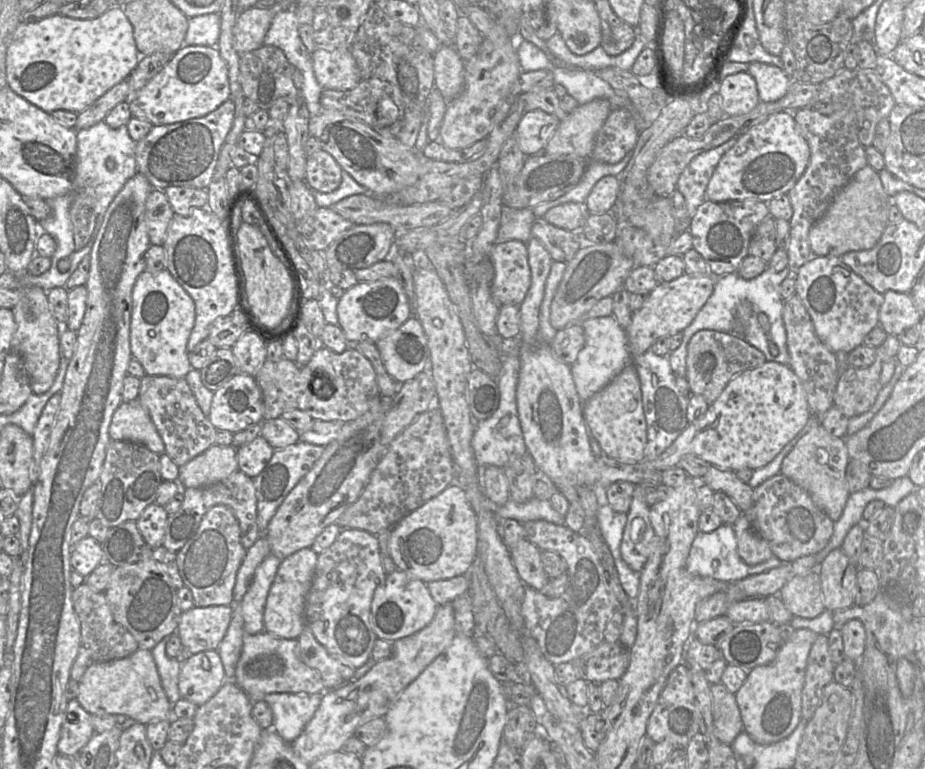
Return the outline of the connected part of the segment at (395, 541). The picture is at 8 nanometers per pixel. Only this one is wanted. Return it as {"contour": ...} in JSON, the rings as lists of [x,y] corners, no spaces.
{"contour":[[[452,483],[396,524],[389,552],[398,569],[425,583],[468,575],[478,553],[478,528],[476,514],[462,487]]]}

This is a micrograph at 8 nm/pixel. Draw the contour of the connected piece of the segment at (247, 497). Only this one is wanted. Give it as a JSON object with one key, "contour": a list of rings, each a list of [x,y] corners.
{"contour":[[[240,470],[234,471],[227,478],[204,487],[184,488],[184,499],[180,508],[172,514],[169,514],[166,521],[163,549],[177,552],[197,531],[202,517],[207,511],[219,504],[226,505],[234,512],[241,531],[241,544],[245,549],[251,547],[261,536],[257,524],[257,497],[253,479]]]}

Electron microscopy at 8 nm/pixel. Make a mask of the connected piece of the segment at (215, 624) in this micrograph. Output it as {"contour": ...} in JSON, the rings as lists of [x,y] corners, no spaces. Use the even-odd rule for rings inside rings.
{"contour":[[[233,606],[192,607],[182,612],[176,633],[193,654],[217,650],[233,614]]]}

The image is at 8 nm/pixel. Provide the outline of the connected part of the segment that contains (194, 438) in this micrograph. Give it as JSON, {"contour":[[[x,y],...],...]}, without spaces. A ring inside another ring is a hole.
{"contour":[[[145,374],[141,378],[138,400],[153,421],[164,443],[165,453],[178,467],[185,465],[188,461],[215,444],[217,429],[203,414],[185,378],[150,376]]]}

